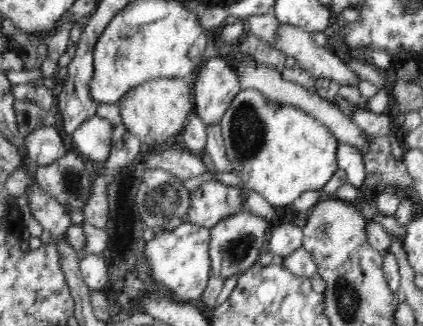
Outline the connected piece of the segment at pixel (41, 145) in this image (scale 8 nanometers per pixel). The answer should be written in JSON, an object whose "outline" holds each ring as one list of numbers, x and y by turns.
{"outline":[[56,124,36,128,24,139,29,157,35,166,52,164,67,153,66,144,62,141]]}

